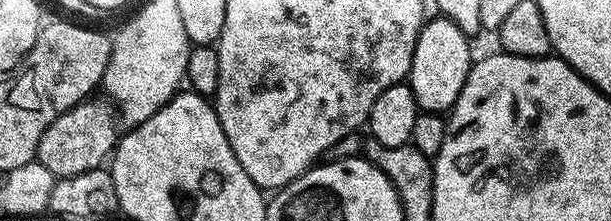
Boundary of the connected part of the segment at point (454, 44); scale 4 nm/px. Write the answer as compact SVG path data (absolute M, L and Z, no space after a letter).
M449 18L431 19L421 27L407 79L417 101L418 111L441 114L453 109L459 100L459 92L463 92L469 67L475 61L475 54L469 51L469 42L466 34Z

